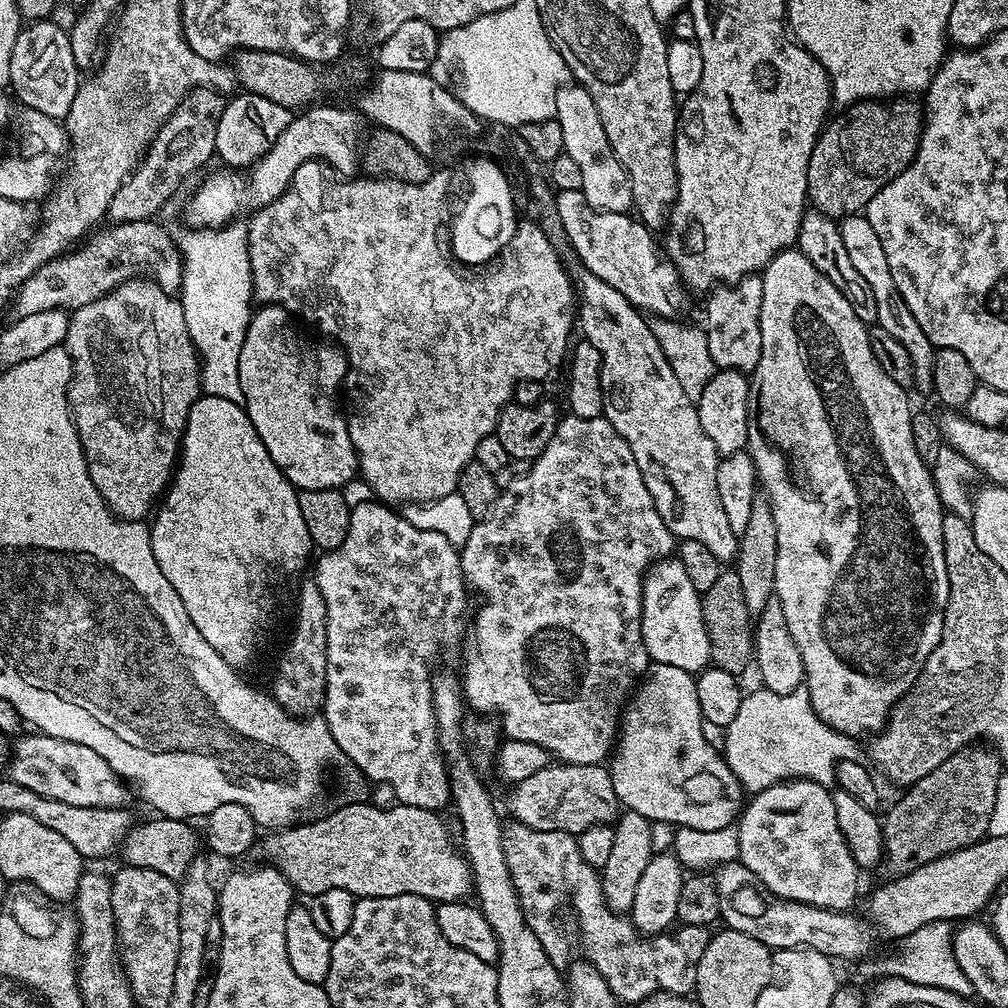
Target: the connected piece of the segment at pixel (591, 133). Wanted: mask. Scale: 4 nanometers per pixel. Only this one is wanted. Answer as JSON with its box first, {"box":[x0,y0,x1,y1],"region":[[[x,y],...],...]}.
{"box":[554,83,632,213],"region":[[[569,83],[558,90],[554,118],[558,126],[562,126],[563,153],[574,158],[582,174],[580,192],[586,202],[600,212],[631,213],[632,191],[628,175],[606,138],[606,130],[602,130],[602,118],[598,118],[598,106],[594,106],[594,98],[590,98],[590,94],[579,84]]]}

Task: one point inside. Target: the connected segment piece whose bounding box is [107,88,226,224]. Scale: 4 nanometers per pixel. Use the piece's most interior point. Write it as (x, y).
(185, 141)

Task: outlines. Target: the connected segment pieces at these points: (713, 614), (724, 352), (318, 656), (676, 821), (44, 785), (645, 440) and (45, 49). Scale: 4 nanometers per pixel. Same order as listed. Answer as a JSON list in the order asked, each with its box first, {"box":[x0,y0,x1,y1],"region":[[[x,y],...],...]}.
[{"box":[702,570,754,678],"region":[[[722,570],[710,590],[702,593],[702,618],[706,626],[706,634],[710,638],[711,663],[717,668],[734,674],[737,678],[743,677],[747,668],[754,664],[754,614],[746,606],[746,597],[742,594],[742,581],[735,570]]]},{"box":[706,274,763,374],"region":[[[753,274],[742,277],[734,285],[711,289],[707,297],[709,300],[706,335],[710,346],[710,358],[714,358],[717,369],[751,374],[758,366],[758,358],[762,354],[760,315],[763,281],[763,275]]]},{"box":[272,578,327,718],"region":[[[308,578],[296,596],[296,625],[288,640],[288,649],[281,654],[280,661],[276,664],[276,673],[272,676],[272,699],[285,712],[297,718],[307,718],[319,713],[324,703],[327,665],[326,602],[322,602],[322,594],[315,579]]]},{"box":[608,663,742,832],"region":[[[653,663],[649,667],[645,678],[639,683],[639,686],[633,691],[631,698],[625,705],[621,713],[621,722],[618,729],[617,741],[613,747],[612,755],[608,764],[611,774],[611,782],[614,785],[615,796],[621,802],[621,805],[631,812],[642,814],[647,820],[651,820],[654,824],[666,822],[675,827],[688,827],[694,830],[704,832],[714,832],[720,829],[729,828],[739,817],[742,810],[742,800],[740,804],[740,794],[742,795],[742,787],[735,774],[729,768],[726,759],[719,752],[719,749],[713,747],[708,739],[704,736],[704,722],[701,714],[701,707],[698,705],[698,694],[695,677],[693,673],[684,671],[678,666],[666,666],[665,664]]]},{"box":[6,734,130,808],"region":[[[43,734],[21,735],[20,741],[11,749],[12,765],[6,772],[7,779],[13,780],[18,786],[26,786],[26,790],[34,790],[34,794],[42,794],[42,798],[54,798],[58,802],[70,802],[70,806],[94,806],[95,808],[122,808],[129,802],[130,788],[120,775],[106,762],[106,758],[98,758],[90,746],[78,746],[78,742],[66,742],[53,736]]]},{"box":[570,267,740,562],"region":[[[573,267],[570,275],[578,293],[579,331],[581,328],[583,339],[596,347],[598,354],[602,354],[603,417],[610,422],[610,426],[614,426],[614,430],[618,430],[618,434],[622,434],[622,438],[626,438],[630,454],[634,454],[634,462],[638,462],[638,470],[642,470],[642,482],[646,482],[646,490],[650,490],[650,498],[654,498],[654,506],[658,514],[662,514],[662,522],[666,522],[673,536],[680,540],[702,542],[702,546],[706,546],[706,550],[710,550],[710,554],[721,562],[735,561],[740,545],[738,533],[730,530],[726,510],[722,510],[722,502],[718,498],[720,457],[716,454],[714,442],[710,442],[710,438],[706,438],[706,430],[702,430],[696,401],[688,397],[686,390],[682,390],[640,309],[622,298],[610,282],[602,282],[602,278],[590,274],[588,268]]]},{"box":[10,19,82,121],"region":[[[51,19],[37,20],[21,27],[10,54],[10,88],[14,96],[16,91],[15,99],[20,99],[23,107],[63,121],[80,89],[82,70],[74,62],[67,31],[52,23]]]}]

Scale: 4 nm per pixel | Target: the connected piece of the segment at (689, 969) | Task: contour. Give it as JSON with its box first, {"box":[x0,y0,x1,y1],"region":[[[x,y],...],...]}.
{"box":[503,822,710,1006],"region":[[[515,822],[503,829],[504,854],[506,866],[510,872],[512,886],[520,899],[520,909],[524,915],[526,926],[534,930],[538,942],[542,942],[542,950],[554,962],[554,966],[564,970],[569,967],[572,956],[572,940],[564,929],[564,924],[556,920],[563,914],[564,908],[572,907],[576,915],[576,924],[580,927],[580,948],[583,959],[592,964],[598,974],[606,980],[606,986],[616,995],[624,1006],[635,1006],[640,1000],[657,996],[659,992],[669,992],[672,996],[688,996],[696,987],[696,967],[706,954],[706,946],[710,939],[708,928],[683,925],[677,936],[673,934],[657,934],[646,936],[638,932],[627,915],[617,914],[610,910],[606,898],[602,894],[602,882],[597,869],[592,868],[582,858],[579,839],[571,832],[551,832],[550,830],[530,830]]]}

